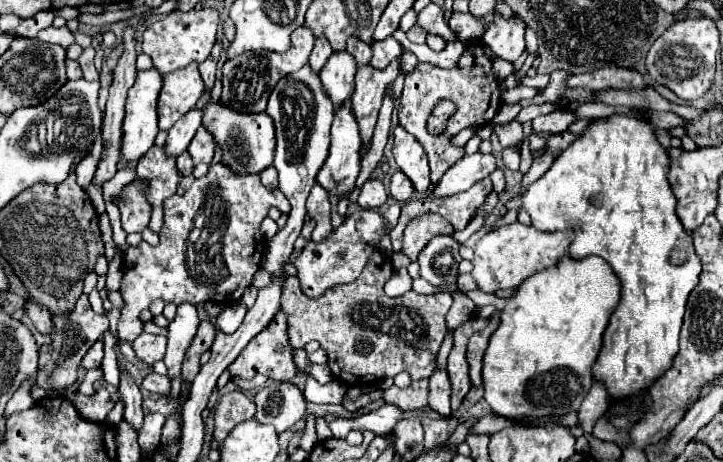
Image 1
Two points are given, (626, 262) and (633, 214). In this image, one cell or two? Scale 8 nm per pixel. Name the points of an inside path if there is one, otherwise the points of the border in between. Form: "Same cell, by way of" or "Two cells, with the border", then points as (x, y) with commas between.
Same cell, by way of (624, 257)

